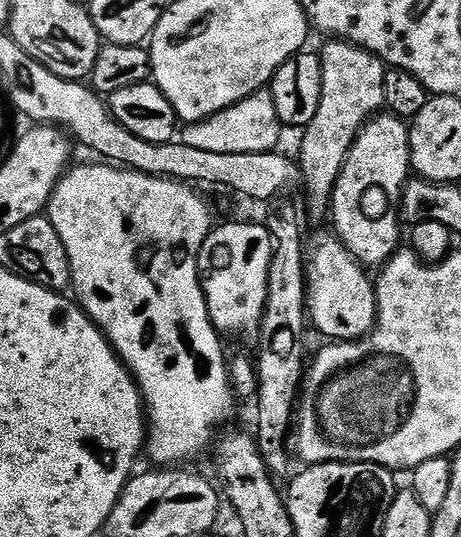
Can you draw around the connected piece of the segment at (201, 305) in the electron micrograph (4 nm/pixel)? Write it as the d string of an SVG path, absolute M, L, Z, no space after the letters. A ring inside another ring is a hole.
M96 163L100 165L80 165L69 168L56 184L52 198L48 200L46 216L48 222L58 231L58 239L62 239L62 247L66 247L66 255L70 259L72 272L71 292L74 300L85 315L104 333L104 338L111 343L112 349L119 355L121 361L136 380L140 396L144 399L146 414L146 457L153 461L156 467L172 467L177 463L188 463L191 457L199 453L209 452L210 446L217 440L216 429L223 430L228 420L236 413L238 398L232 391L232 380L228 377L228 361L224 357L224 345L221 334L216 332L214 323L208 314L208 304L200 286L198 271L198 255L202 251L202 243L214 228L212 209L204 202L204 197L191 184L174 181L171 177L151 177L133 169L117 167L112 163Z

